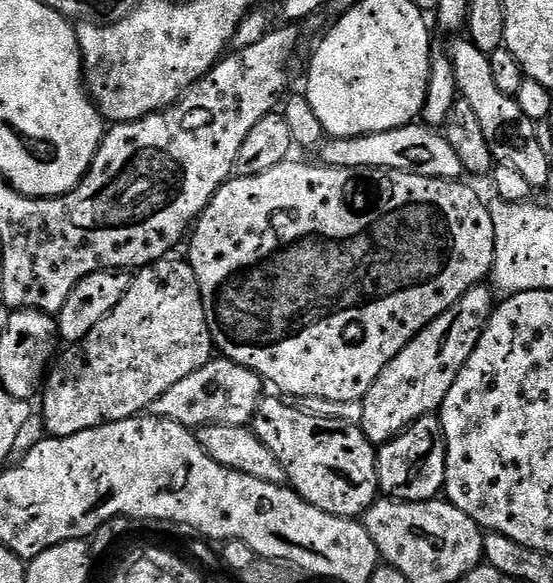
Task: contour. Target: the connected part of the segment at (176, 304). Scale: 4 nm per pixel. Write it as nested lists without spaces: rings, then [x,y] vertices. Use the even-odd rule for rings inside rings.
[[[166,256],[149,266],[140,267],[136,271],[137,278],[135,274],[119,304],[115,304],[115,308],[111,308],[111,312],[107,312],[107,316],[103,316],[103,320],[83,336],[83,340],[66,345],[65,351],[60,351],[44,379],[45,391],[42,389],[39,394],[39,415],[48,437],[75,436],[91,428],[144,415],[153,402],[167,392],[167,388],[175,388],[179,380],[187,380],[191,372],[203,368],[214,357],[213,337],[207,328],[195,272],[188,261],[181,259],[180,262],[173,257]]]

